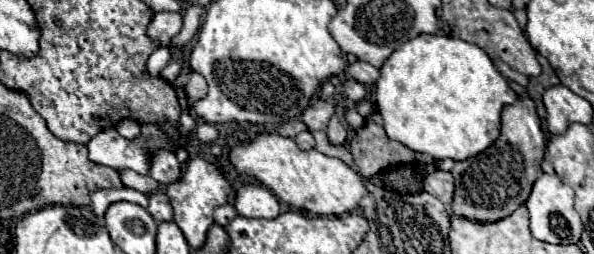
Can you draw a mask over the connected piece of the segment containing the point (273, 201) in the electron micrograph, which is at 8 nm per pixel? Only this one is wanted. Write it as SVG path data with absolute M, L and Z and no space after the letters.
M245 183L237 189L233 207L243 217L263 217L275 219L279 215L279 201L277 197L261 185Z

